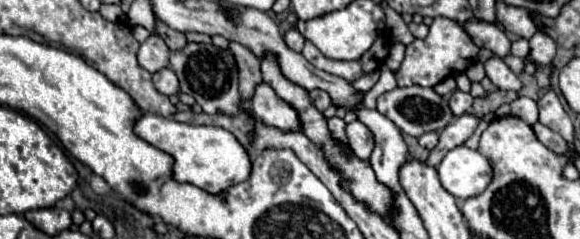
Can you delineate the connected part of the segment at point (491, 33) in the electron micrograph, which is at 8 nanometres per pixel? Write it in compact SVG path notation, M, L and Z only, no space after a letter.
M472 18L470 22L464 22L462 28L466 30L466 34L470 34L472 42L478 48L486 48L500 58L510 54L510 40L504 34L504 30L500 30L496 24L486 24L486 22Z

